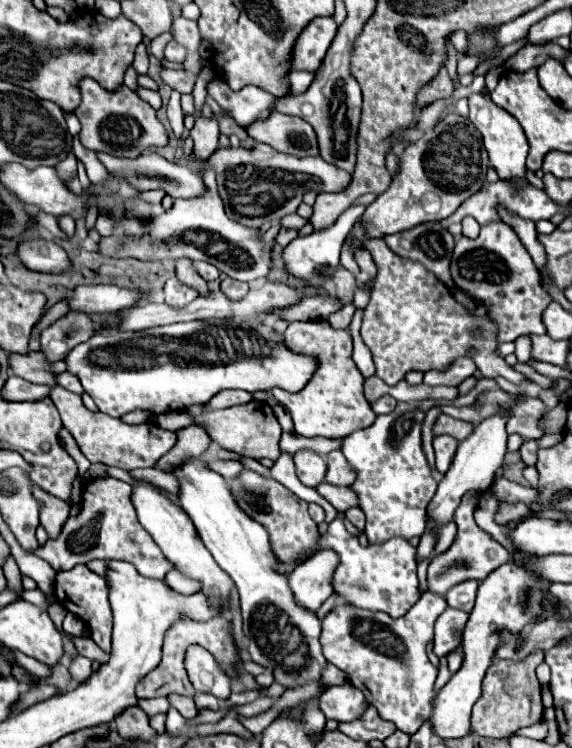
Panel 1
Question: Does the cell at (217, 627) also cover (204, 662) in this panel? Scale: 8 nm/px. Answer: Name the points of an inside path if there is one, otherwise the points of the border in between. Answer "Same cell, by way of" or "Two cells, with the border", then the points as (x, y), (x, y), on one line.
Two cells, with the border (195, 688), (192, 686), (184, 666), (185, 651), (188, 649), (188, 646), (200, 645), (208, 649), (209, 653), (214, 655), (214, 658), (229, 675)

